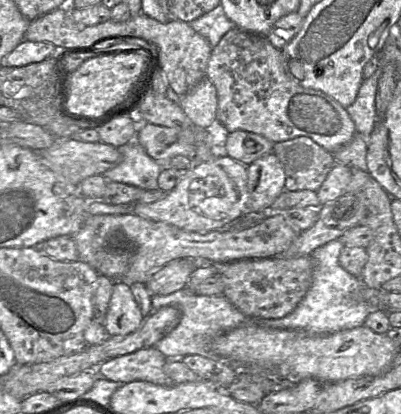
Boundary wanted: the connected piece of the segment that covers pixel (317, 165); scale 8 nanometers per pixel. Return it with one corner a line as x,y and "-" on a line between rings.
306,136
274,143
272,153
283,166
286,191
318,191
337,163
332,153

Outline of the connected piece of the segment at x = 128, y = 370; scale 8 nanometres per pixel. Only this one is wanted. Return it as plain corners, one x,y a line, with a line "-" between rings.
149,347
107,359
97,367
97,374
111,381
124,384
146,381
162,386
174,383
164,371
167,358
155,347

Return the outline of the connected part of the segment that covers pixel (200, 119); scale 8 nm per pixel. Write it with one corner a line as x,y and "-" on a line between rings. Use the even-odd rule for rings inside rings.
204,77
181,97
180,107
193,125
207,129
217,121
217,91
213,83

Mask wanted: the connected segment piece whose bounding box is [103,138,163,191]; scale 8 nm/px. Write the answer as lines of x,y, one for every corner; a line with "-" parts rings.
135,138
118,149
122,161
107,170
103,176
108,181
132,185
146,191
158,189
158,177
163,164
152,159

